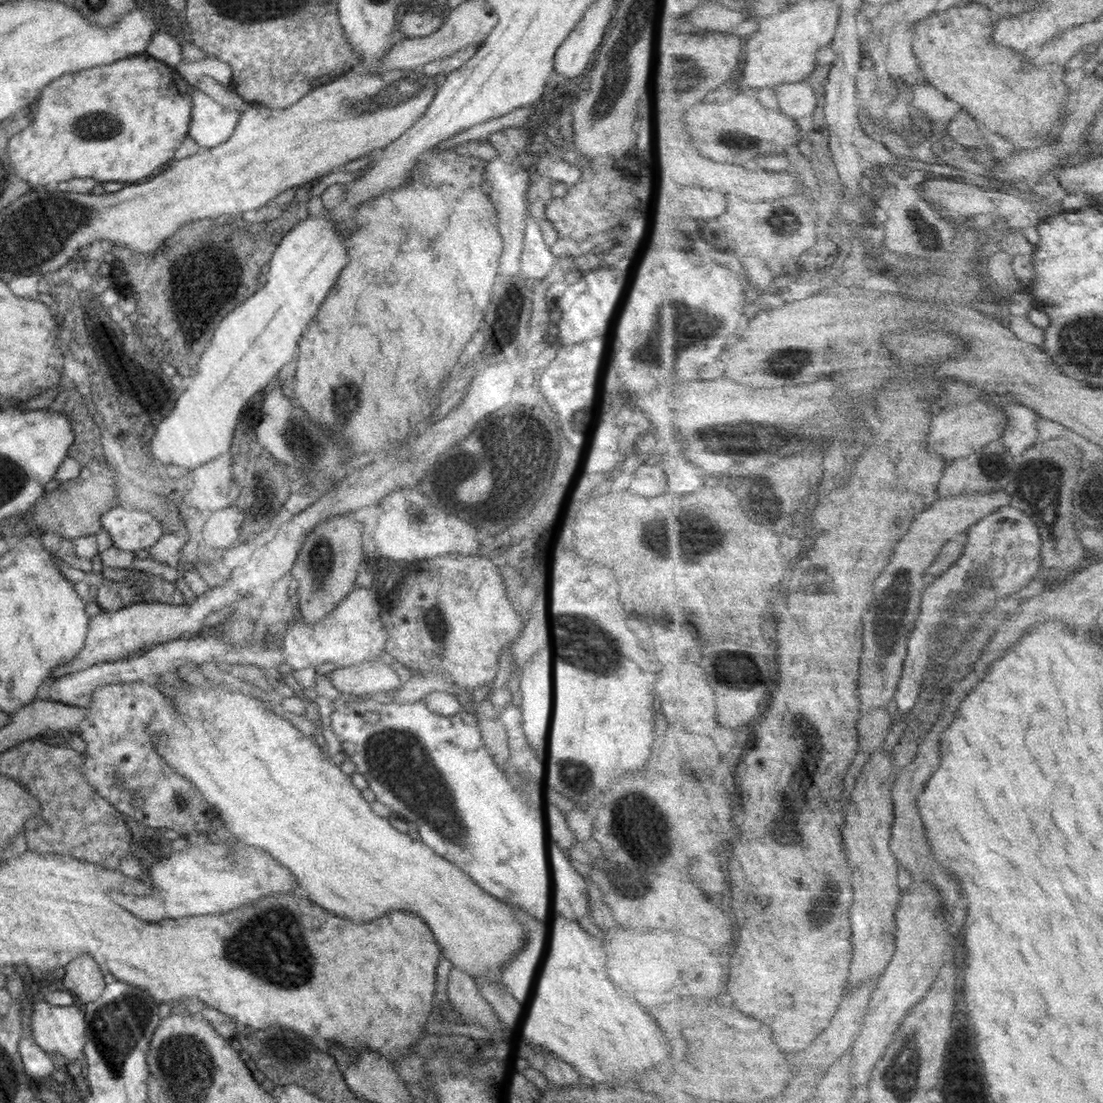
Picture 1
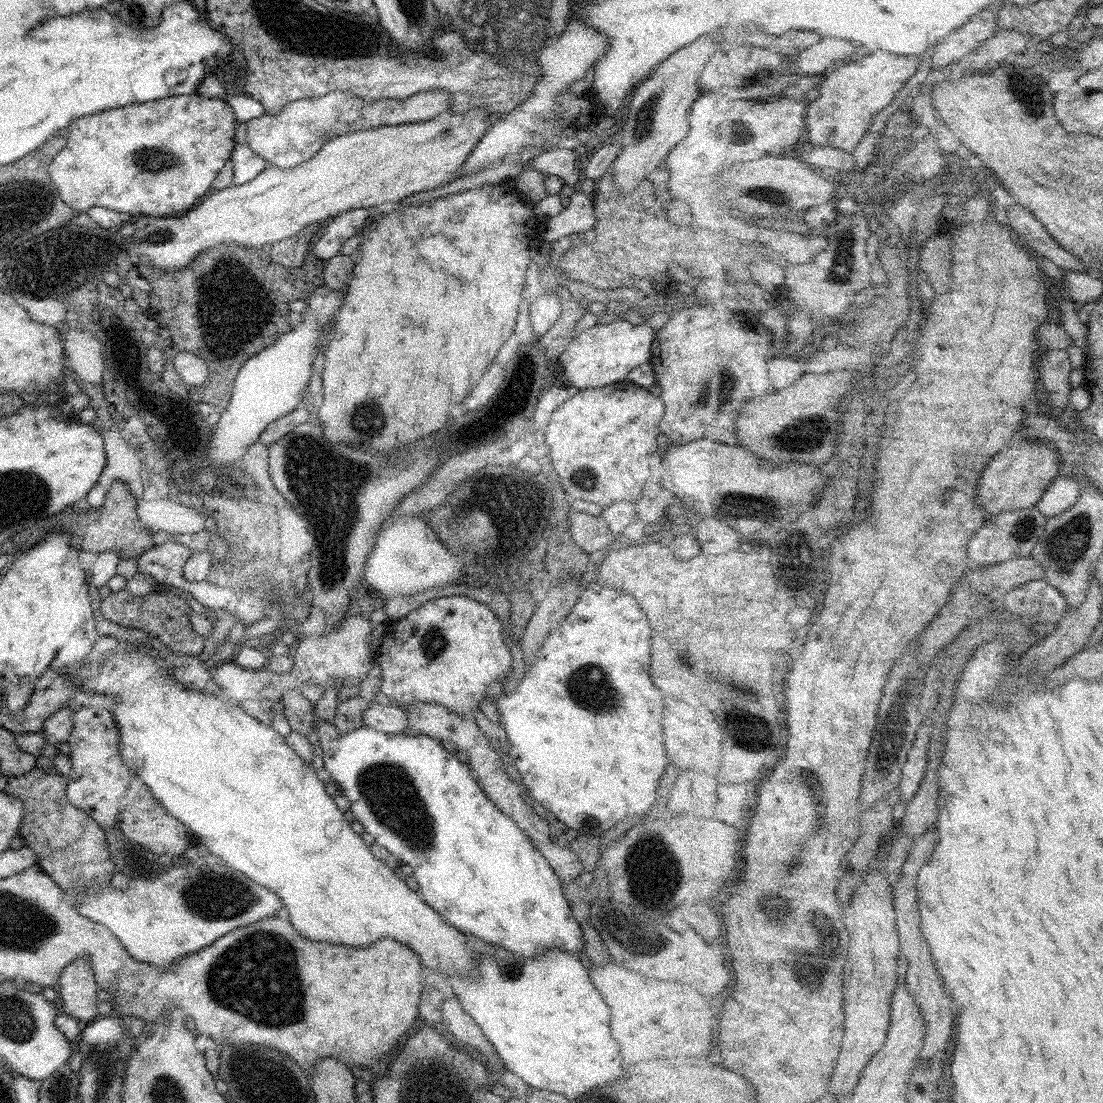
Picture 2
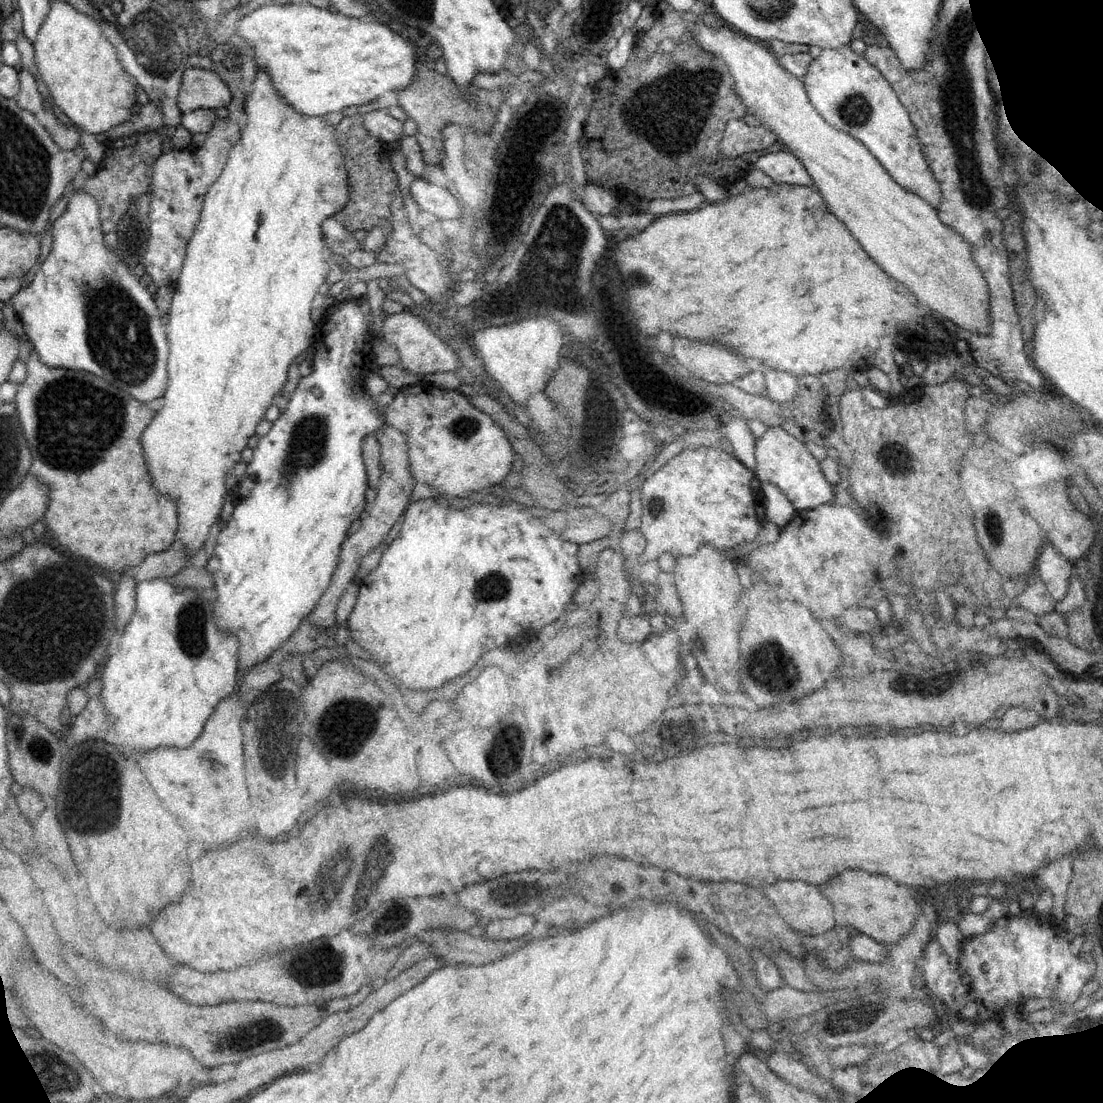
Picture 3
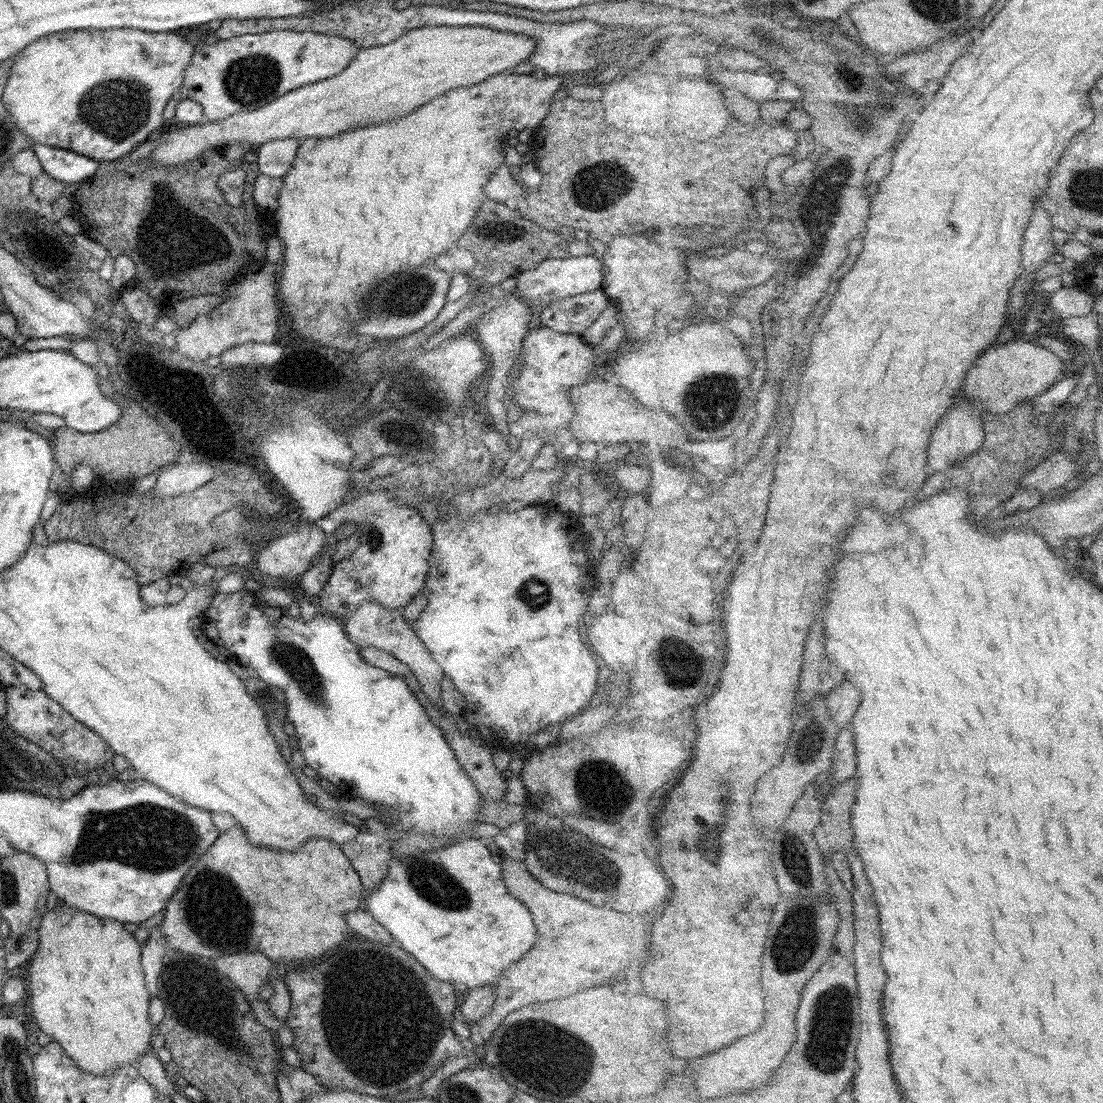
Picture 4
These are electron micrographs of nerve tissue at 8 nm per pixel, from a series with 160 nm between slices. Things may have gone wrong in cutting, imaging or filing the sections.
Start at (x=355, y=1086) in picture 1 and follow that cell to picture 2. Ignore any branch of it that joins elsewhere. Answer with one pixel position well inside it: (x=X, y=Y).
(x=332, y=1084)

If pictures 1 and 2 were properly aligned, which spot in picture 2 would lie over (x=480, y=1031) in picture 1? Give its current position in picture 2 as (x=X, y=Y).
(x=456, y=1076)

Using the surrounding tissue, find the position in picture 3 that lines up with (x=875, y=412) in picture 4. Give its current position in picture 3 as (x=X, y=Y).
(x=812, y=812)

